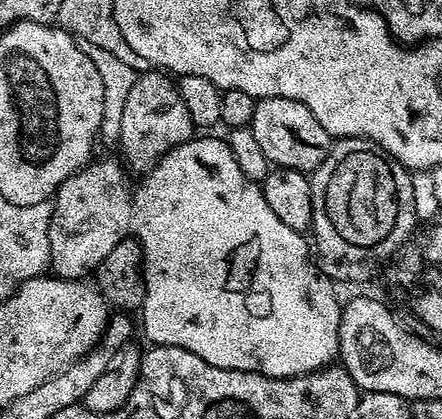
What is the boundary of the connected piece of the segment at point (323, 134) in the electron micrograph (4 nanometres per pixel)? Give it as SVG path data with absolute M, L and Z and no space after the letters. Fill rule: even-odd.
M285 97L258 100L253 109L250 128L261 153L276 167L288 167L304 173L314 172L323 164L333 146L333 137L325 125L321 125L321 121L317 121L317 117L313 117L313 113L309 113L301 101Z

